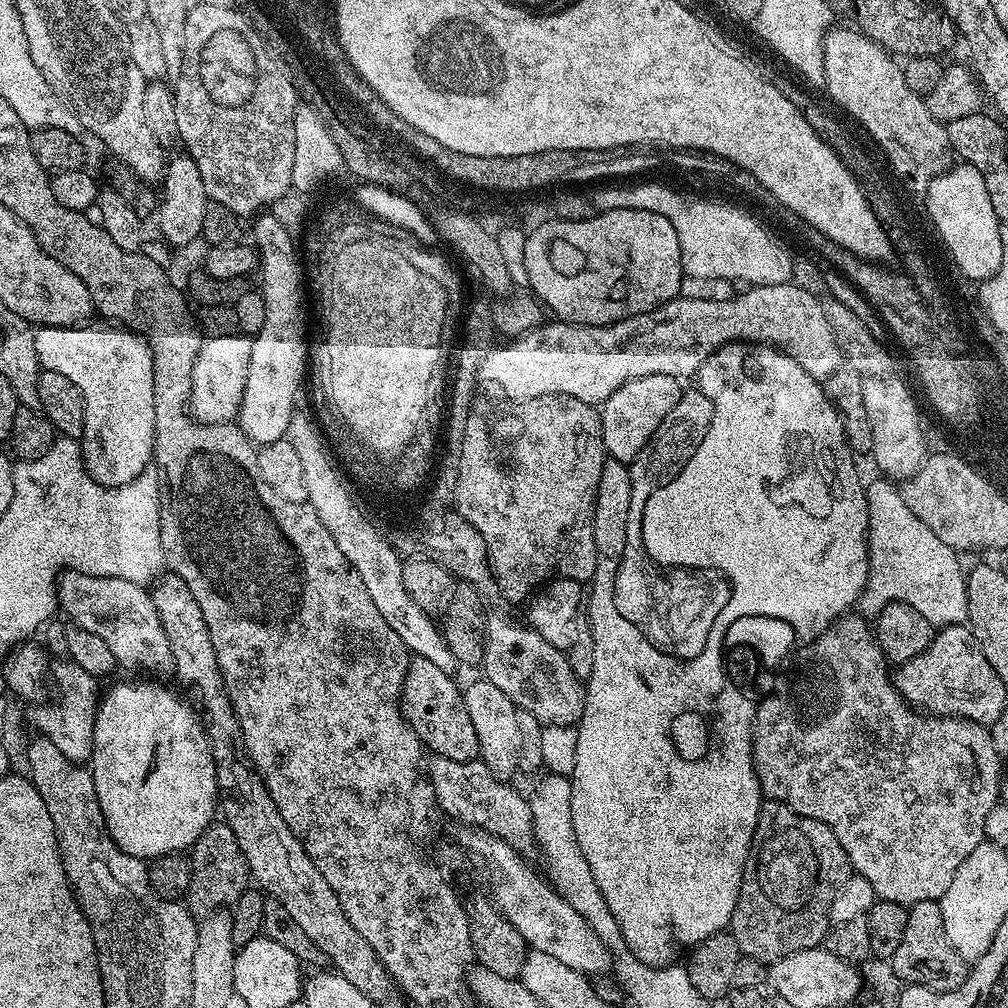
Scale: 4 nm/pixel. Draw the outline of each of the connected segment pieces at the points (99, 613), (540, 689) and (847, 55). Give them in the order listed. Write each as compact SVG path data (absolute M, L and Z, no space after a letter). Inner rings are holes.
M64 570L56 581L56 602L59 611L65 612L75 627L98 634L98 638L112 648L112 653L123 667L124 664L128 668L173 667L166 630L160 625L158 610L151 595L141 585L126 582L126 578L91 576ZM116 624L129 624L132 629L116 640Z
M489 615L484 622L484 662L482 665L483 679L494 682L494 686L498 686L498 690L502 690L502 694L506 694L506 698L510 698L510 702L514 702L517 709L524 709L538 720L543 726L550 727L573 727L579 725L582 714L584 713L584 693L586 691L585 685L582 681L571 672L571 667L568 664L568 657L561 649L550 646L550 642L546 642L546 638L542 638L542 634L538 634L527 623L521 622L518 624L514 620L510 620L506 616L492 616Z
M836 26L824 35L823 87L839 107L852 113L855 123L861 129L864 127L872 135L873 142L884 151L893 174L902 183L909 184L914 191L923 193L929 182L946 167L944 159L950 156L947 127L936 120L934 114L930 114L927 99L906 86L903 67L879 44L875 44L871 35L852 28Z

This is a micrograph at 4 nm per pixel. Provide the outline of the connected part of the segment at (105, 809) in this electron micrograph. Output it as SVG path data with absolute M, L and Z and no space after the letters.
M140 680L137 684L116 684L113 686L109 692L105 691L101 695L100 702L96 706L96 725L94 726L94 742L92 743L92 759L90 761L90 771L92 777L94 778L94 786L96 787L96 793L98 794L98 802L102 806L102 814L104 815L104 824L108 827L108 832L114 838L116 845L122 850L126 850L126 854L131 856L136 856L139 860L145 862L151 862L158 856L170 856L173 854L184 854L191 849L192 845L195 844L197 838L203 834L207 829L209 824L213 823L214 817L212 815L217 815L218 812L218 793L216 790L216 763L212 761L212 751L208 745L208 734L204 731L204 726L201 717L198 715L196 717L196 712L183 700L180 696L175 696L168 688L163 688L160 684L147 684L146 681Z

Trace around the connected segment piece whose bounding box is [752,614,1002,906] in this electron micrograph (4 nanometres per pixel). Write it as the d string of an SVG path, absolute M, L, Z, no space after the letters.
M845 614L833 620L828 628L832 636L840 636L840 640L832 640L832 648L844 648L844 660L840 660L840 664L848 664L852 672L860 672L860 700L864 700L864 712L860 712L860 716L828 716L824 724L832 724L832 732L840 732L840 736L808 736L808 732L804 732L804 736L796 736L796 732L792 732L792 716L784 716L784 720L780 720L776 728L772 728L772 724L768 724L768 728L752 728L752 765L760 783L760 791L768 800L776 800L806 818L814 818L825 824L834 834L834 838L838 838L842 850L846 850L851 871L866 878L870 886L874 886L877 900L898 902L905 906L927 900L939 901L940 897L946 894L950 882L954 882L958 866L966 862L966 858L975 848L985 843L986 814L990 814L990 810L994 810L994 806L1000 800L1002 761L992 741L991 731L985 725L975 724L972 720L962 720L959 716L939 717L913 711L908 701L896 691L896 685L890 675L889 661L884 659L884 651L876 645L873 629L865 617L859 614Z

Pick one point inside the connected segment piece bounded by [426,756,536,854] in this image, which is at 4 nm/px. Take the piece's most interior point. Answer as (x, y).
(469, 791)

